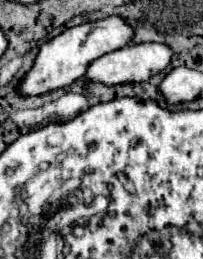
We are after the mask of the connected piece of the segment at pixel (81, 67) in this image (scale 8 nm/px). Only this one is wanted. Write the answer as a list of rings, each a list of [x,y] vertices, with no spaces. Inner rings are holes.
[[[108,17],[108,19],[100,19],[94,23],[84,23],[84,25],[72,27],[72,29],[66,29],[64,33],[60,33],[58,37],[50,39],[48,43],[44,43],[40,47],[32,69],[18,83],[16,91],[24,97],[30,97],[30,95],[46,95],[50,91],[70,87],[76,79],[80,79],[86,73],[86,67],[94,59],[98,59],[110,51],[126,47],[130,43],[132,35],[134,35],[134,31],[120,17]]]

